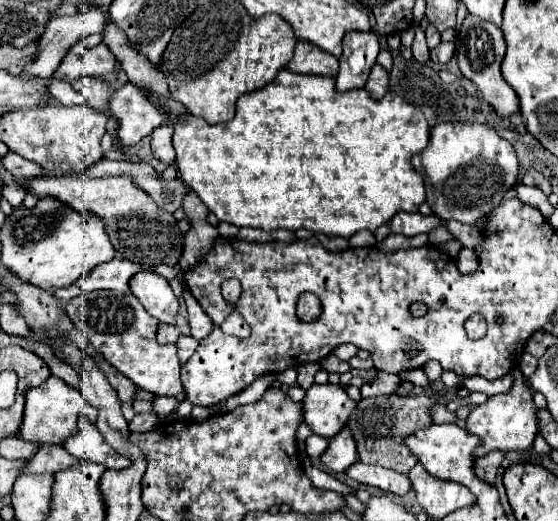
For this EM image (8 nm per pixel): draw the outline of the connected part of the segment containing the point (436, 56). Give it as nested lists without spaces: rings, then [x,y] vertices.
[[[440,43],[438,47],[434,47],[430,51],[430,61],[438,63],[438,65],[444,65],[452,59],[452,55],[454,55],[454,43]]]

